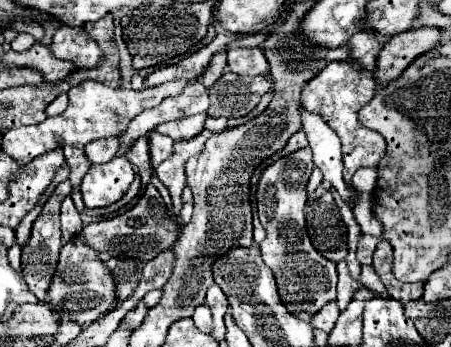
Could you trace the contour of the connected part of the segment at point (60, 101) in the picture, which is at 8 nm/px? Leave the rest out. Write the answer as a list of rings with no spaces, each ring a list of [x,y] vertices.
[[[62,93],[62,95],[58,95],[48,107],[46,107],[46,115],[48,117],[52,117],[54,113],[62,113],[64,109],[66,109],[66,103],[68,103],[68,97]]]

